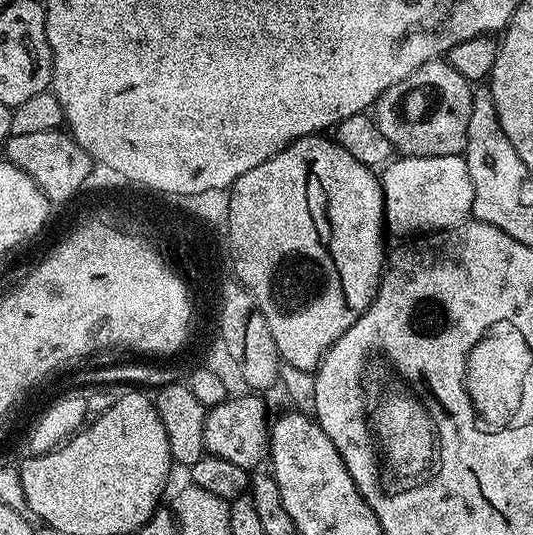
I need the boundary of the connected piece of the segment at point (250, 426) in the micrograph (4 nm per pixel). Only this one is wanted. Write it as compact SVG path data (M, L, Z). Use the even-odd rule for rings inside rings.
M230 395L224 403L208 410L204 419L204 447L209 456L228 459L228 463L248 471L257 470L261 466L258 464L267 460L272 421L269 416L266 418L266 405L258 397L261 396Z

